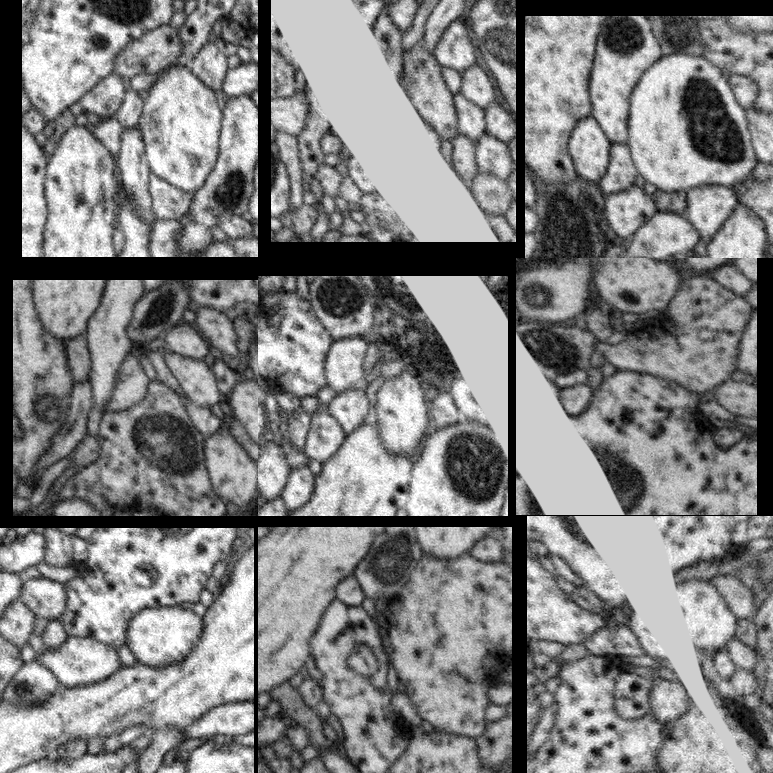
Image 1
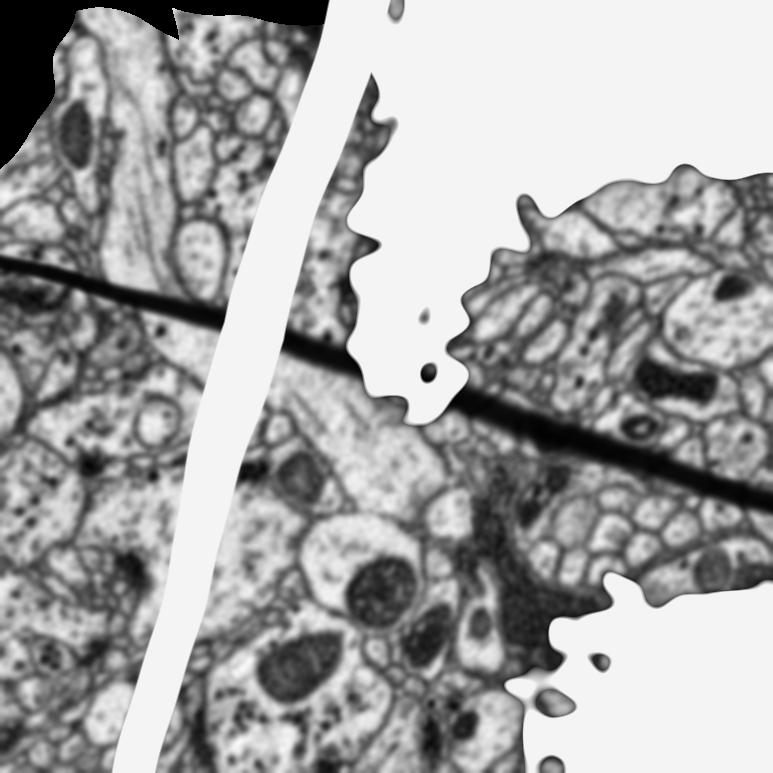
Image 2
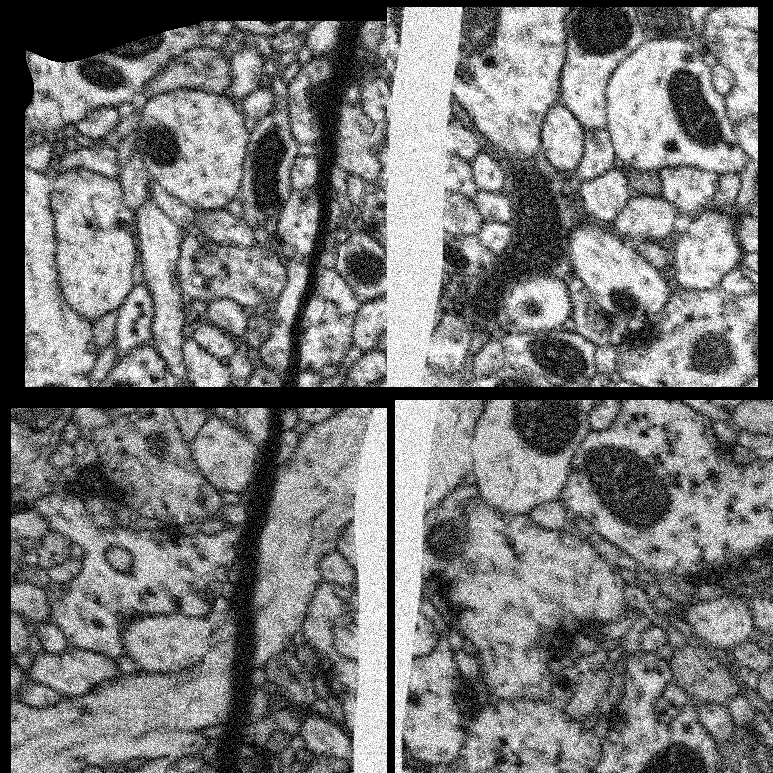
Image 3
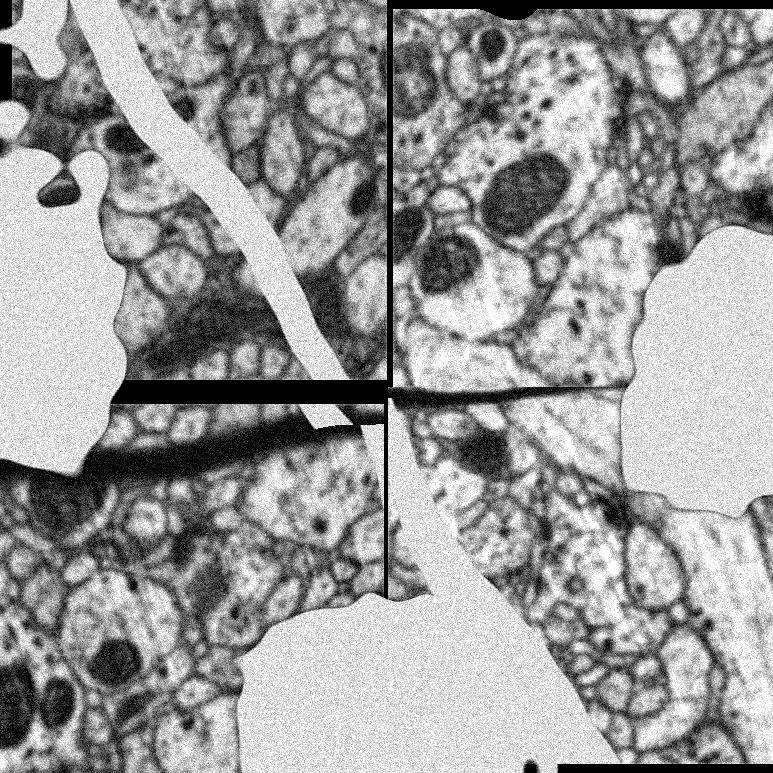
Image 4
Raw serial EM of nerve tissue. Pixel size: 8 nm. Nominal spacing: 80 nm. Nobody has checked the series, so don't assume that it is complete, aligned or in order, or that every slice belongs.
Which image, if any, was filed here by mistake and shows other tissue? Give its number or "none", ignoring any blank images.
none

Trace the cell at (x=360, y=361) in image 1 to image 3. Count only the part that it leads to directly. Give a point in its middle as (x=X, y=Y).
(x=378, y=315)

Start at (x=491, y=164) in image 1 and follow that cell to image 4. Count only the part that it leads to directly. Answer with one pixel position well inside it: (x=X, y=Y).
(x=190, y=426)

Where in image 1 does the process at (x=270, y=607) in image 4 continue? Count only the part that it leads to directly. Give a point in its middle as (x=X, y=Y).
(x=220, y=330)

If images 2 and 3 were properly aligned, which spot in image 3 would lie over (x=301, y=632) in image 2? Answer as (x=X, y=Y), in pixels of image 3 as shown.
(x=594, y=499)

